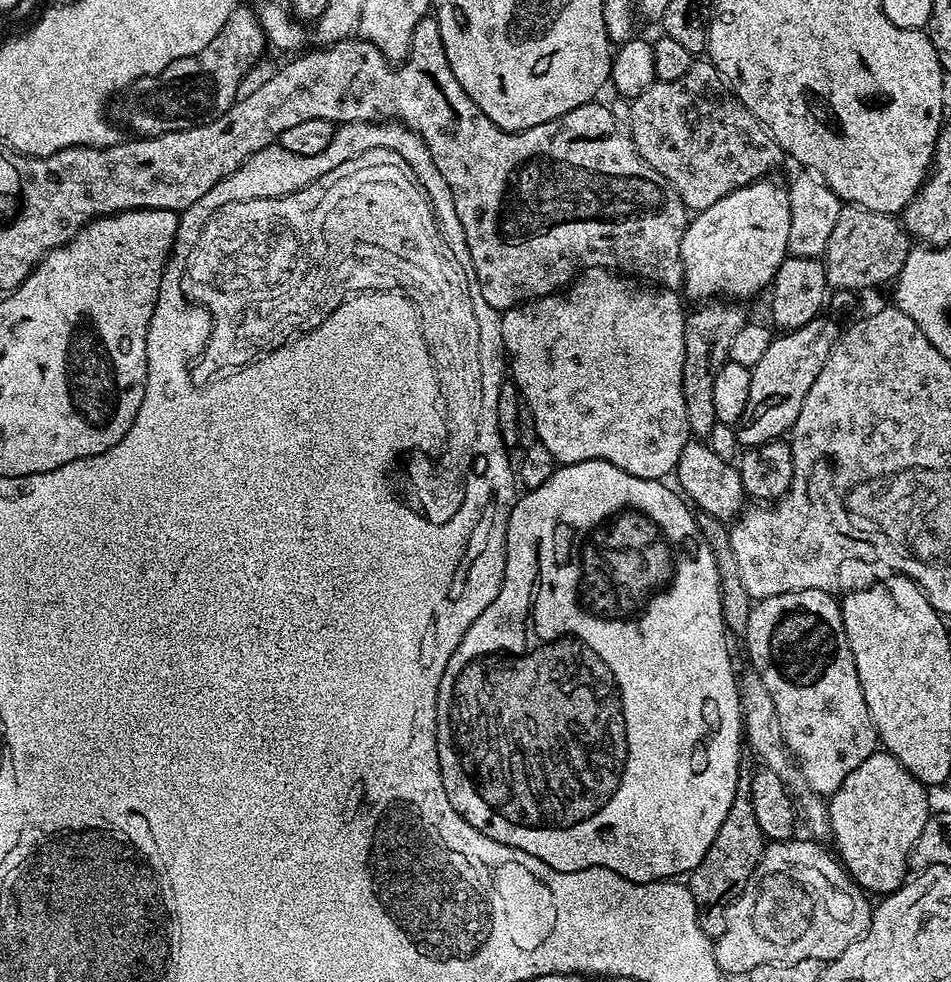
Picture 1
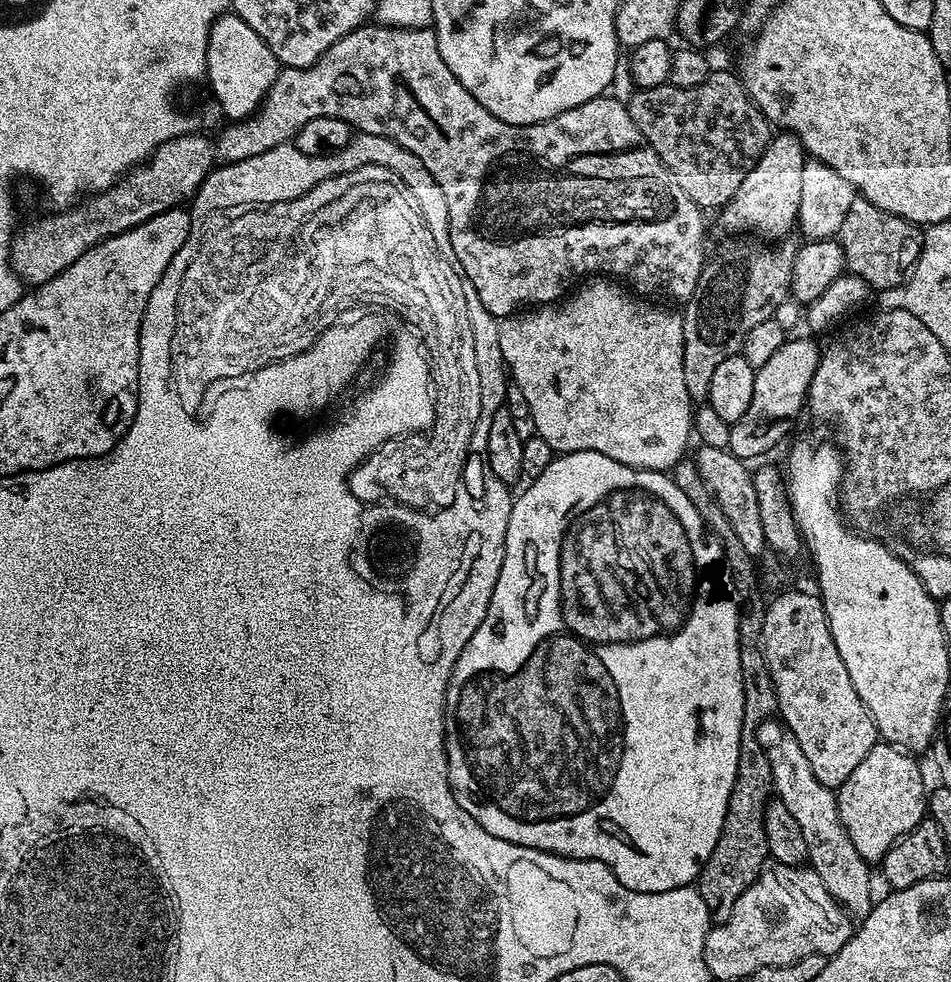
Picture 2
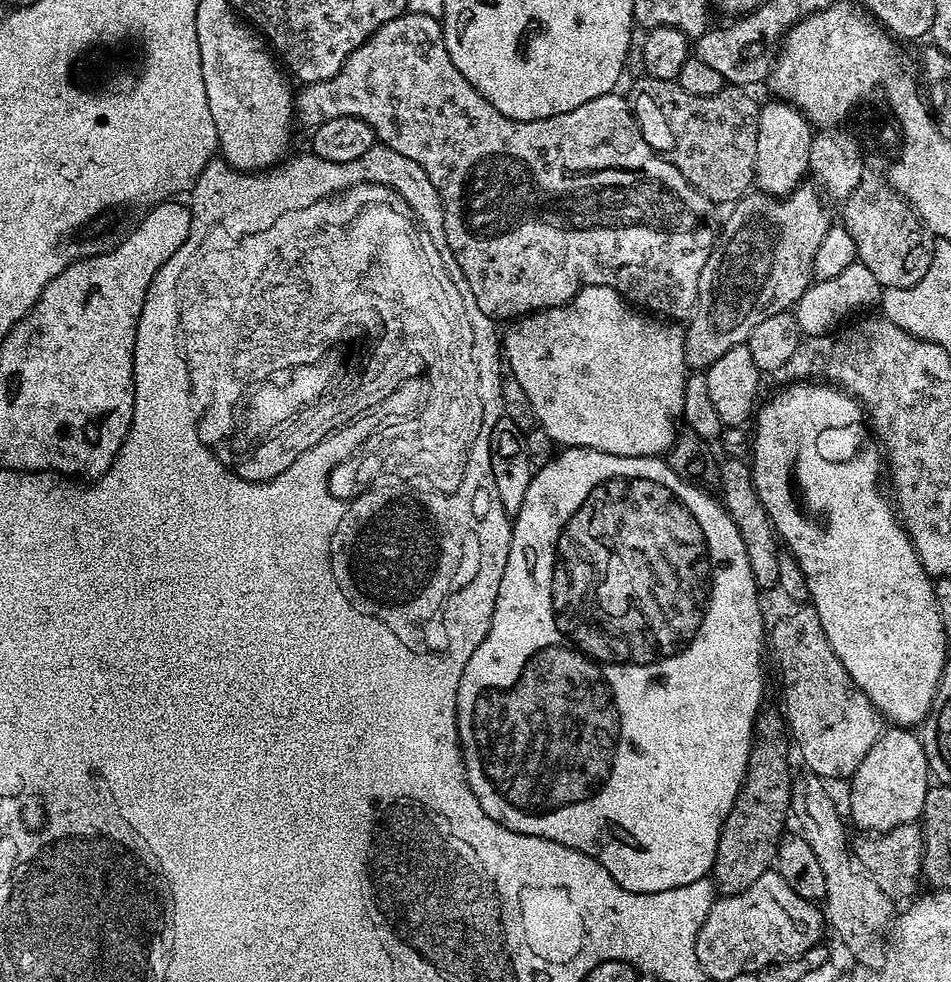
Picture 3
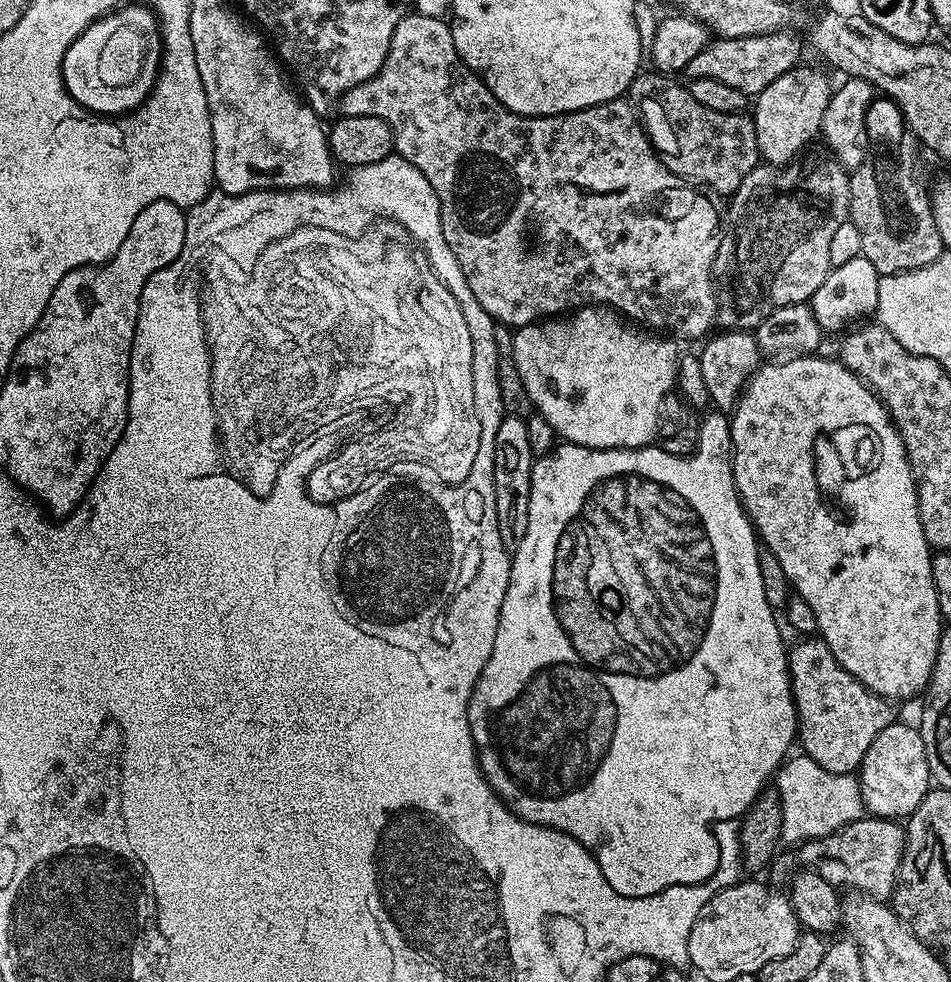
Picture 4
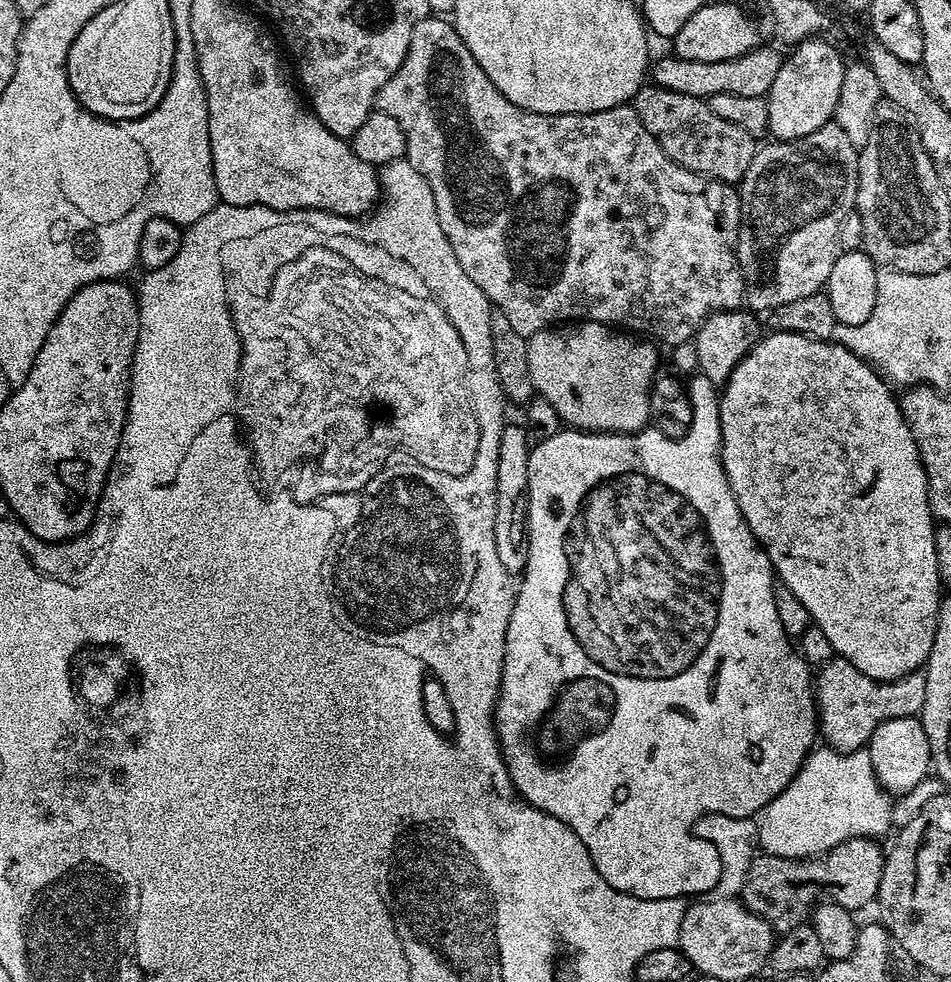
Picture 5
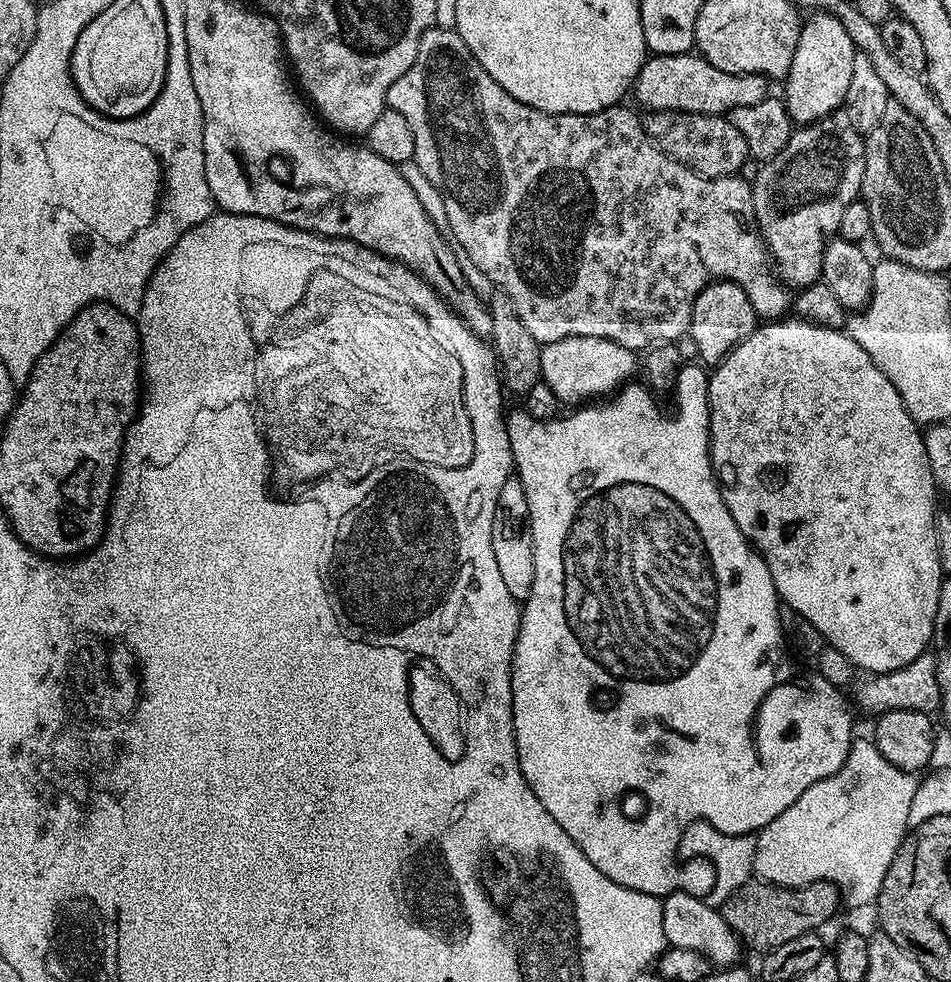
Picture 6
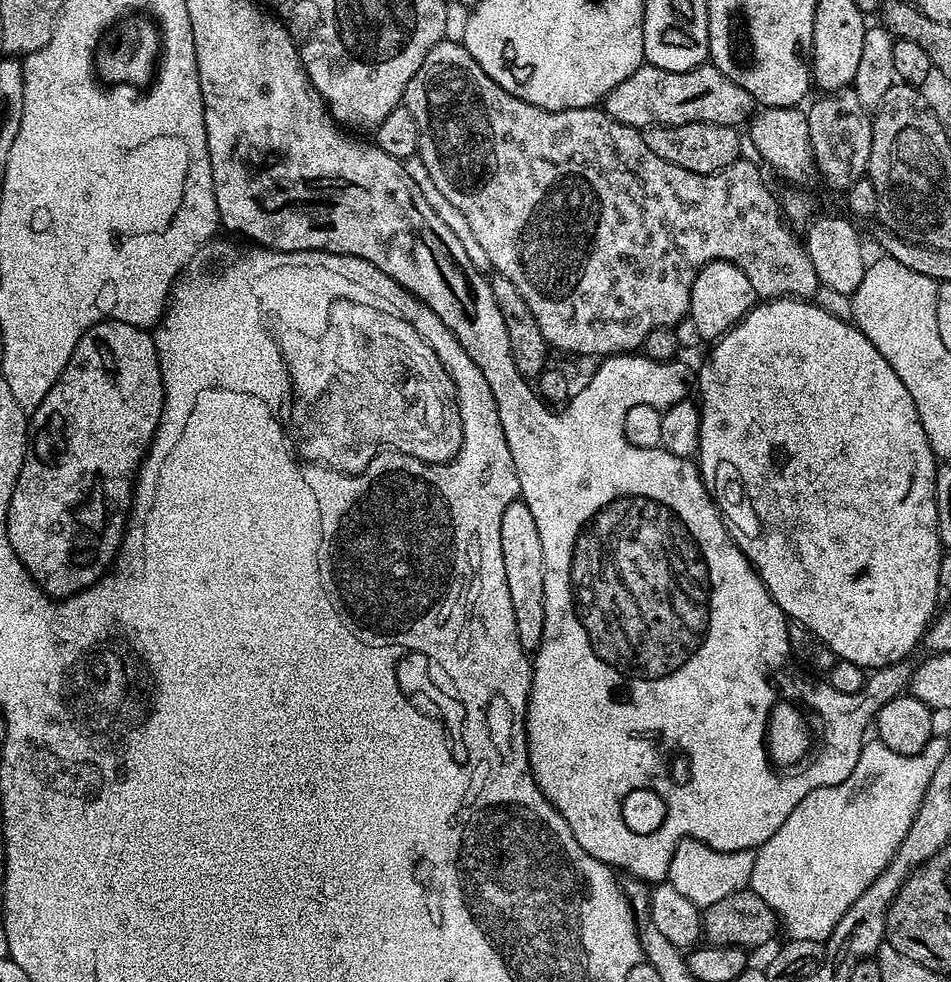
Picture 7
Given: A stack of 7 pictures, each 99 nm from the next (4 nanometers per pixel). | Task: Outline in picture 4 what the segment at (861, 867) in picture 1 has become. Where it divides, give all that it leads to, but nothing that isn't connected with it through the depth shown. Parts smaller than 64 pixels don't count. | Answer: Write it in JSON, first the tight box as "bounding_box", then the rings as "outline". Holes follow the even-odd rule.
{"bounding_box":[858,722,932,818],"outline":[[[903,722],[886,726],[874,742],[870,742],[870,750],[866,750],[866,758],[862,758],[858,769],[858,779],[865,809],[871,815],[885,818],[907,818],[912,815],[922,802],[922,798],[930,791],[932,771],[926,758],[926,746],[922,742],[919,727]]]}

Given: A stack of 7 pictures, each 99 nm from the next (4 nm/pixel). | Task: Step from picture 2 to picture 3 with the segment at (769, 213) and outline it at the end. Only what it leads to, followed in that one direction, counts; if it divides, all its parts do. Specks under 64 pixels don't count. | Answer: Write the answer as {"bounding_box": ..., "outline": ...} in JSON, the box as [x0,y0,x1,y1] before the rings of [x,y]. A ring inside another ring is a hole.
{"bounding_box":[754,98,814,196],"outline":[[[775,98],[769,99],[769,104],[766,102],[760,104],[760,117],[758,118],[758,154],[756,155],[756,179],[754,181],[755,187],[767,194],[767,196],[789,196],[796,187],[809,175],[810,169],[808,163],[810,162],[810,146],[812,145],[812,137],[814,135],[813,125],[808,123],[808,120],[799,108],[795,108],[792,104],[787,104],[785,100],[777,100]]]}

